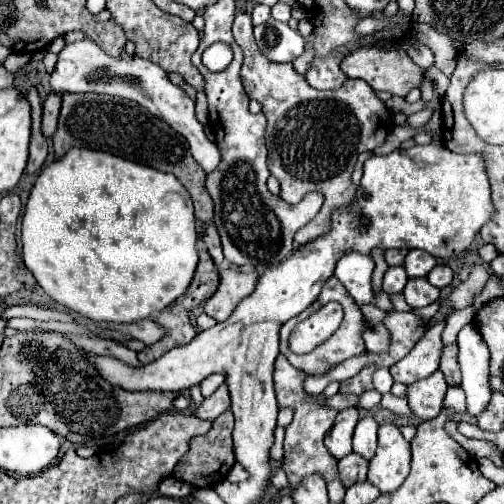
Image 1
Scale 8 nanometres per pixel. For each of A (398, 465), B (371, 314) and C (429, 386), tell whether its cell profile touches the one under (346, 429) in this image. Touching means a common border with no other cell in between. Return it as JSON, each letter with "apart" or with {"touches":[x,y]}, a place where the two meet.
{"A":"apart","B":"apart","C":"apart"}

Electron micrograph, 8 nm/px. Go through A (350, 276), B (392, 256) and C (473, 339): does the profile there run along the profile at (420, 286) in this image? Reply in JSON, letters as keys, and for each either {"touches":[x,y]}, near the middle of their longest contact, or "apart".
{"A":"apart","B":"apart","C":"apart"}

